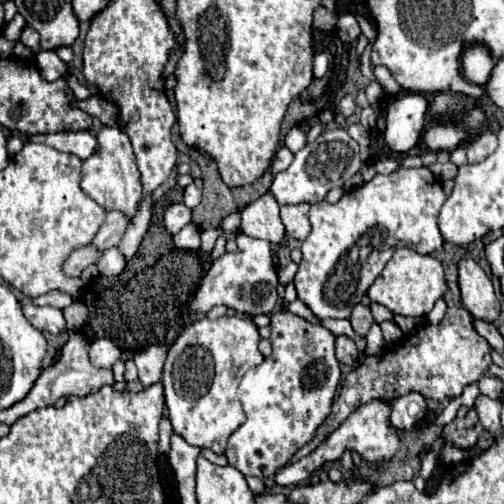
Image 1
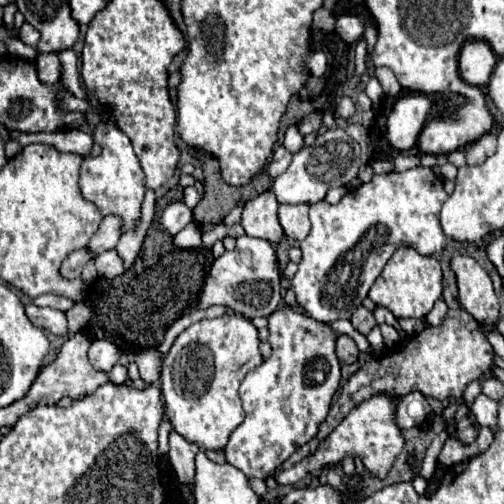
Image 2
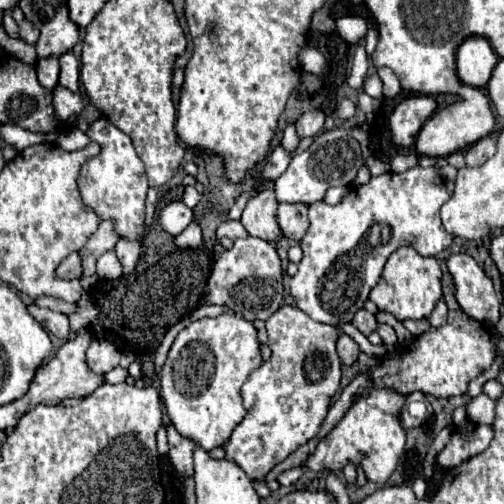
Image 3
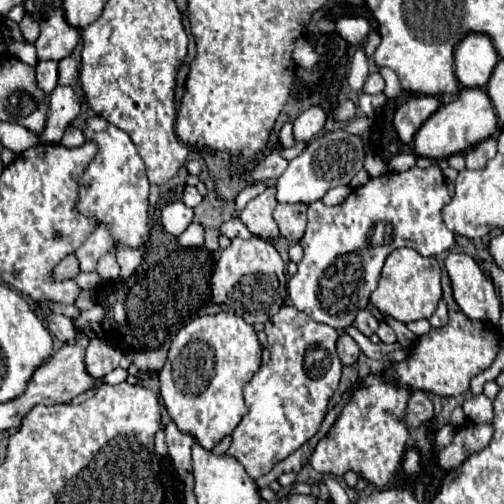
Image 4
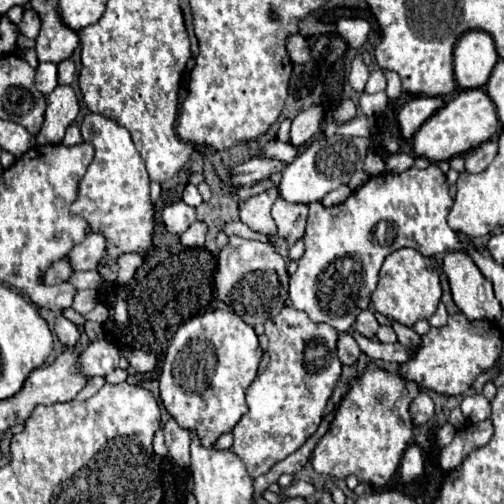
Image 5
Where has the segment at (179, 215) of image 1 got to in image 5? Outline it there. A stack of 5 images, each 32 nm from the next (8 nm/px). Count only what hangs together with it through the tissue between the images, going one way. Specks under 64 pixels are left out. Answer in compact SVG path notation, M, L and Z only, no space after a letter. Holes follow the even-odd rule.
M176 202L176 204L170 204L164 208L162 212L162 222L166 226L168 232L172 234L182 234L188 230L188 226L196 220L196 210L186 206L184 202Z

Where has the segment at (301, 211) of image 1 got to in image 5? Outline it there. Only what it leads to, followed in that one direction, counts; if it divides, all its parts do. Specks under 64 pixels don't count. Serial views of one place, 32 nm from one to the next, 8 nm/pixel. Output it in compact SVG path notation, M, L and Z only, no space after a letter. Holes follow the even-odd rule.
M278 198L272 208L272 218L276 220L278 236L286 238L290 244L300 240L306 228L306 214L308 214L306 204L290 204Z

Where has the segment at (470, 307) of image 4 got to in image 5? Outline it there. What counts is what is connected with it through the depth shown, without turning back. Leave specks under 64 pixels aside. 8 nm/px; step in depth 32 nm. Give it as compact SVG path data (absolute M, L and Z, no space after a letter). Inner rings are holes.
M448 252L442 268L448 276L452 298L468 320L500 320L502 308L494 296L492 284L482 276L468 254Z

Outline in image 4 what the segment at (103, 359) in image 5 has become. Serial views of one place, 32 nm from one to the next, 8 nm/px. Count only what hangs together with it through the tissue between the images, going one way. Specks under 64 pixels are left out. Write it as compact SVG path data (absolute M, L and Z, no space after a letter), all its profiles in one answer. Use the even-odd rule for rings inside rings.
M92 340L88 350L86 350L86 370L96 376L102 378L108 372L112 372L114 368L118 368L118 362L122 358L122 352L118 348L114 348L110 342L106 340Z

